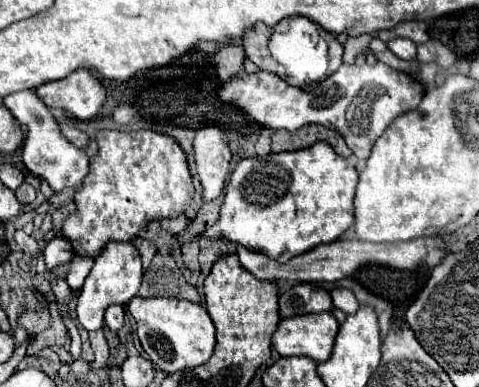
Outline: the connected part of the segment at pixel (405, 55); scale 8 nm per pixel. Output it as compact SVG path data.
M396 38L388 42L388 48L402 60L414 60L416 58L416 44L408 38Z

